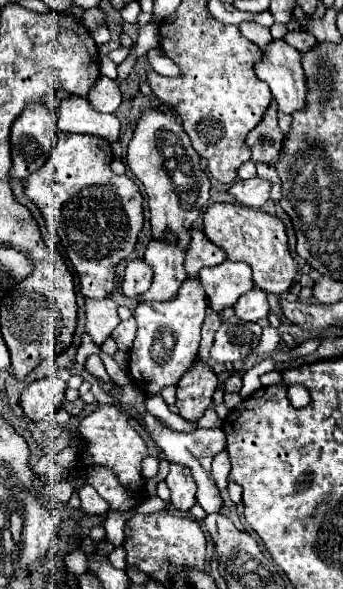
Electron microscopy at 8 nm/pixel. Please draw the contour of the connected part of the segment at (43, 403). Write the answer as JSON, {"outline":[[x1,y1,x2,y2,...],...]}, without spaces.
{"outline":[[50,374,48,378,32,382,20,396,20,406,24,408,24,414,38,422,48,420,64,402,66,394,66,382,60,380,56,374]]}

